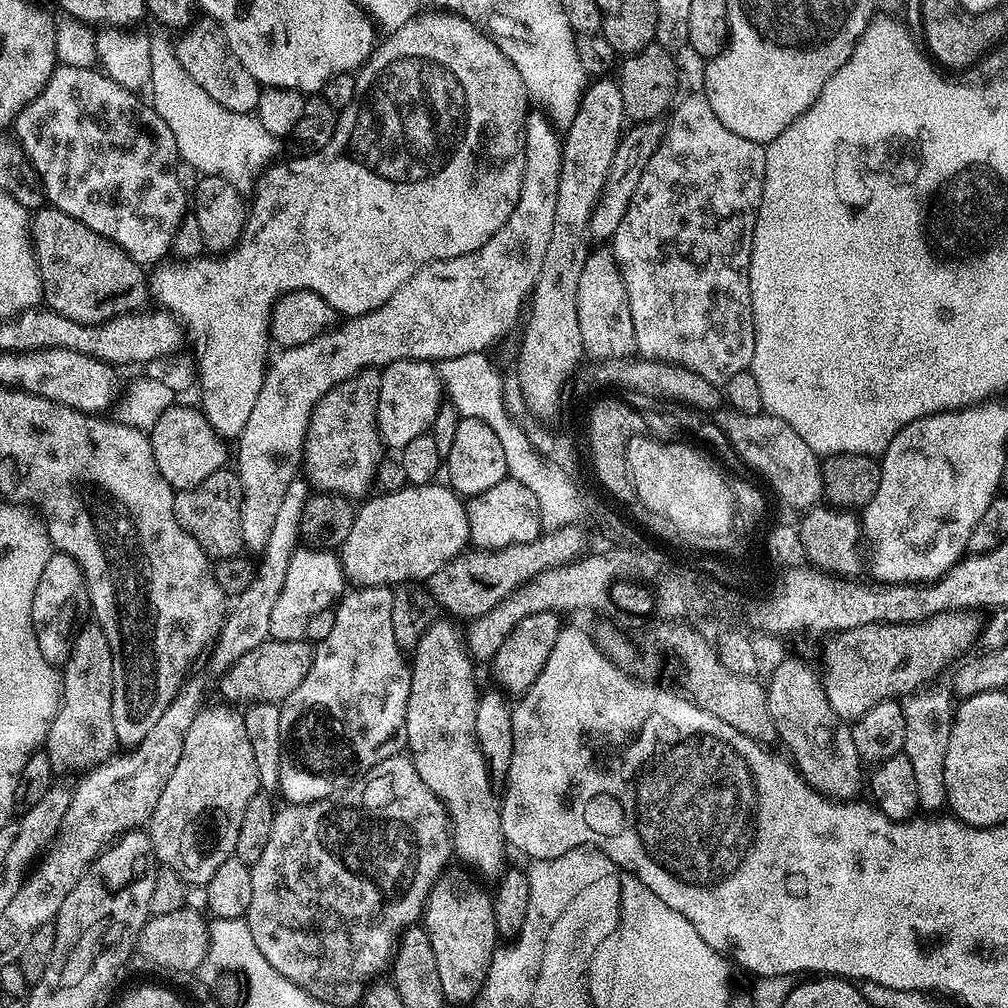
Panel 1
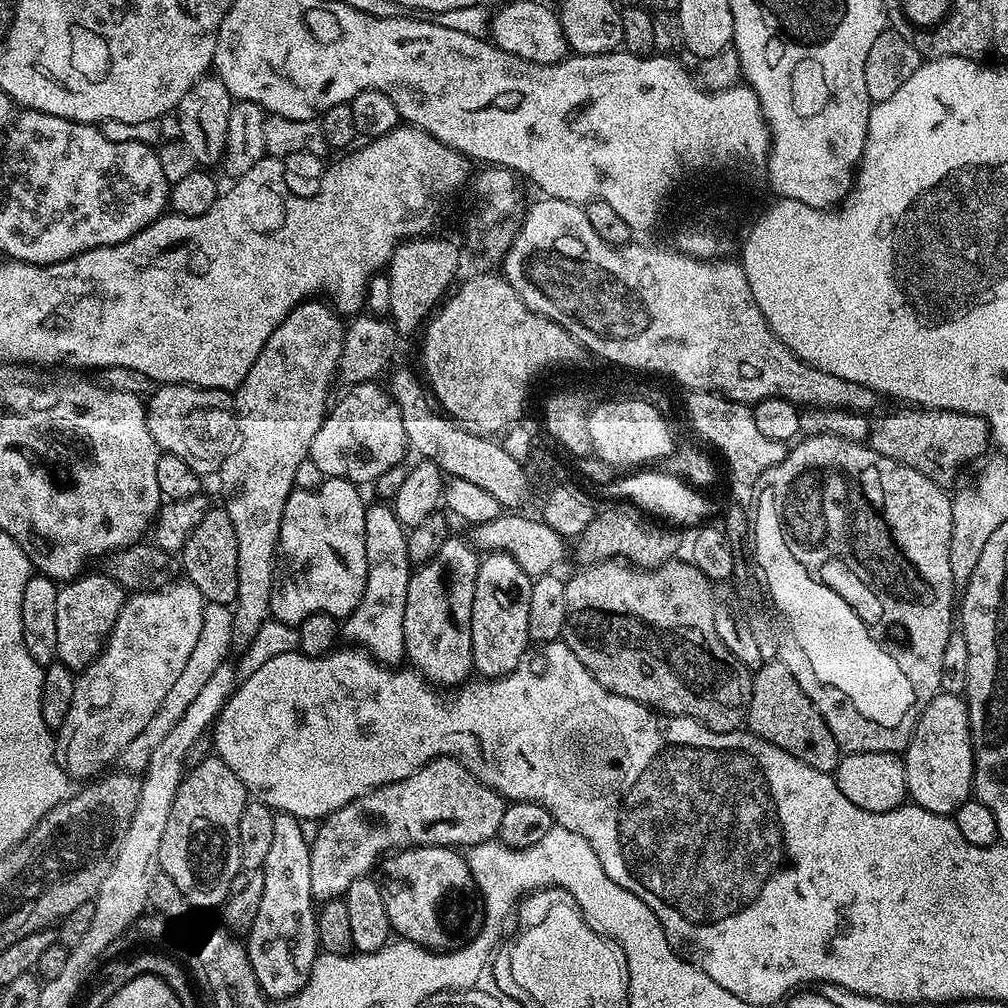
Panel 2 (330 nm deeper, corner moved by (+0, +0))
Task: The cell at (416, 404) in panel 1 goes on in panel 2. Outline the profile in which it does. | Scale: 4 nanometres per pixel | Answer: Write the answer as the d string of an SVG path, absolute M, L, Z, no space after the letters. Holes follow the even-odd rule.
M376 382L351 385L345 391L348 393L337 404L335 401L331 405L318 434L314 434L310 460L311 463L316 463L318 471L325 472L323 474L325 477L348 480L357 486L371 485L379 476L386 474L386 470L390 470L405 459L404 451L407 453L410 445L406 438L406 430L402 426L399 403L387 391L384 393L378 385Z

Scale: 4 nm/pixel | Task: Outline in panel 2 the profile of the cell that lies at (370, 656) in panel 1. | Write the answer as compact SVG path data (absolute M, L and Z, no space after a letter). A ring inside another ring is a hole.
M388 502L375 503L369 503L364 510L368 581L358 606L343 621L342 636L349 645L359 646L371 652L380 663L396 666L406 656L404 615L408 583L412 577L414 565L408 560L406 529L396 517L395 507Z

